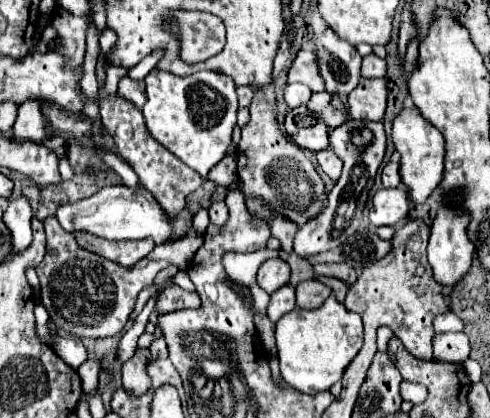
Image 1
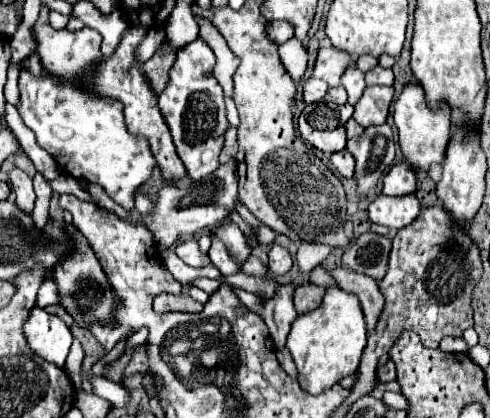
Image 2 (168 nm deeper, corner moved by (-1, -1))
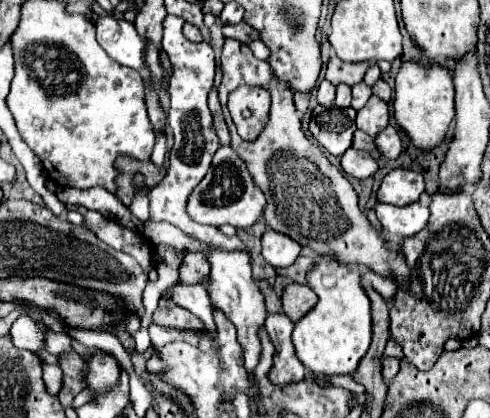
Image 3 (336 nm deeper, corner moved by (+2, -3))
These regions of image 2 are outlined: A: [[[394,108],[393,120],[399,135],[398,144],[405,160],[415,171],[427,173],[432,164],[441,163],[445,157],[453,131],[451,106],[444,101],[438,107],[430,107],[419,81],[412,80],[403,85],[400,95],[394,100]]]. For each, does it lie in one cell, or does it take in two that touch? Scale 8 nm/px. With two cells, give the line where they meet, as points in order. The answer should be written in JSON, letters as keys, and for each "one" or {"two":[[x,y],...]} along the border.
{"A":"one"}

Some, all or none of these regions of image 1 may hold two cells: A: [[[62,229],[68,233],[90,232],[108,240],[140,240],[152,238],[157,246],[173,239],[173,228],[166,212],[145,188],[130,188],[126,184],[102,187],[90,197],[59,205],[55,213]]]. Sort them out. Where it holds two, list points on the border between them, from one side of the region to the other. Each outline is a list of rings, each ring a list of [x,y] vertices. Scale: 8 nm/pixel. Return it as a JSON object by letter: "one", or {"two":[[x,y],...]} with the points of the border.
{"A":"one"}

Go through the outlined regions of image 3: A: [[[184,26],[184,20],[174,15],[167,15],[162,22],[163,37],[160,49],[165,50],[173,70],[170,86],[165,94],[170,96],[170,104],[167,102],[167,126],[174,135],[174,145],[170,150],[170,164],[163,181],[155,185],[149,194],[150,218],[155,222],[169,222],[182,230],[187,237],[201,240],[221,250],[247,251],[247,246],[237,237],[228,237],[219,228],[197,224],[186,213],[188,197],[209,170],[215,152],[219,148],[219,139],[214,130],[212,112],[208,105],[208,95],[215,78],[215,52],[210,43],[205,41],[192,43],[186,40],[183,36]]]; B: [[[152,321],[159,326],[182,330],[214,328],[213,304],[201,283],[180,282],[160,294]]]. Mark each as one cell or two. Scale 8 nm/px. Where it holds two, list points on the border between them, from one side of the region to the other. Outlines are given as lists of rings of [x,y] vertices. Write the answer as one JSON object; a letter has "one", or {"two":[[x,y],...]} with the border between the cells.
{"A":"one","B":{"two":[[160,298],[169,299],[185,307],[194,313],[205,327]]}}

